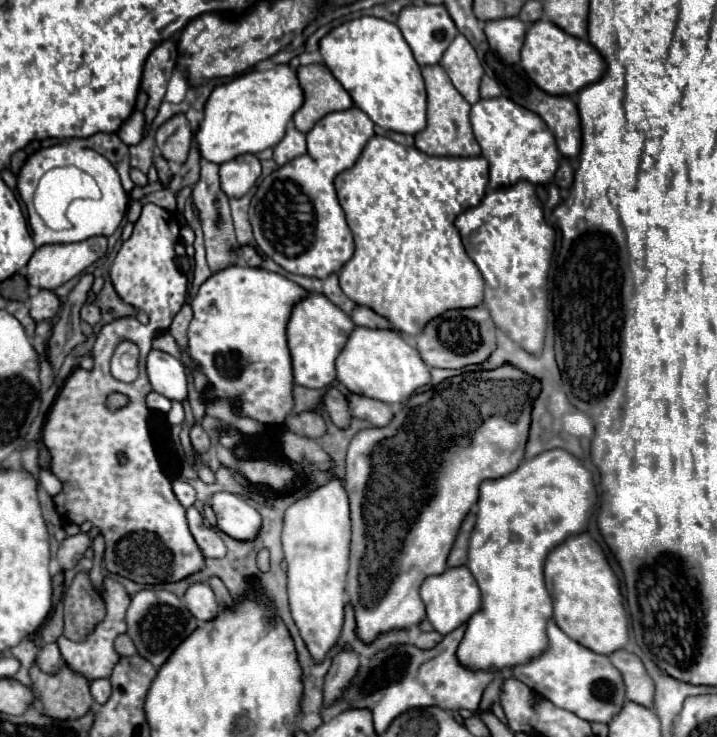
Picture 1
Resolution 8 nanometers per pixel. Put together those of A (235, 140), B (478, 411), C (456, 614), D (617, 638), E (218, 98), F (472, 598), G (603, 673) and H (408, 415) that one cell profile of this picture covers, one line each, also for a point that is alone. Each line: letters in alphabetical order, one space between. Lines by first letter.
A E
B H
C F
D
G

